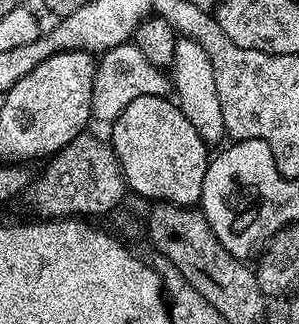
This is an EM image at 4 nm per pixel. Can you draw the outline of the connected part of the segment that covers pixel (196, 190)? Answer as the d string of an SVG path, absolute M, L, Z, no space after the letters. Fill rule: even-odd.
M160 95L136 97L136 101L132 101L132 105L128 105L128 109L124 109L124 113L120 113L120 117L114 120L109 131L108 142L114 148L118 164L122 167L122 175L126 178L127 188L131 192L143 195L149 201L176 203L181 207L193 207L201 200L208 162L208 145L196 133L196 129L192 129L192 123L188 121L188 117L184 117L177 102Z

